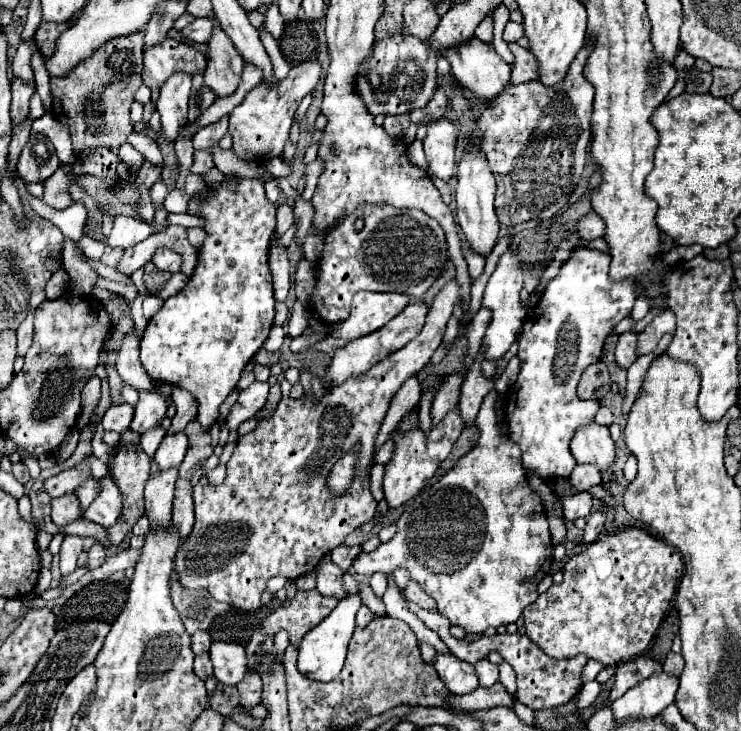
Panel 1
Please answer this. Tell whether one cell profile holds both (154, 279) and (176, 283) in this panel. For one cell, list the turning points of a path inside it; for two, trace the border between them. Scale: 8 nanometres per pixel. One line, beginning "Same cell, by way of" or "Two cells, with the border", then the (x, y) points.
Two cells, with the border (153, 294), (158, 290), (161, 290), (161, 288), (163, 288), (163, 286), (171, 279), (172, 275)

